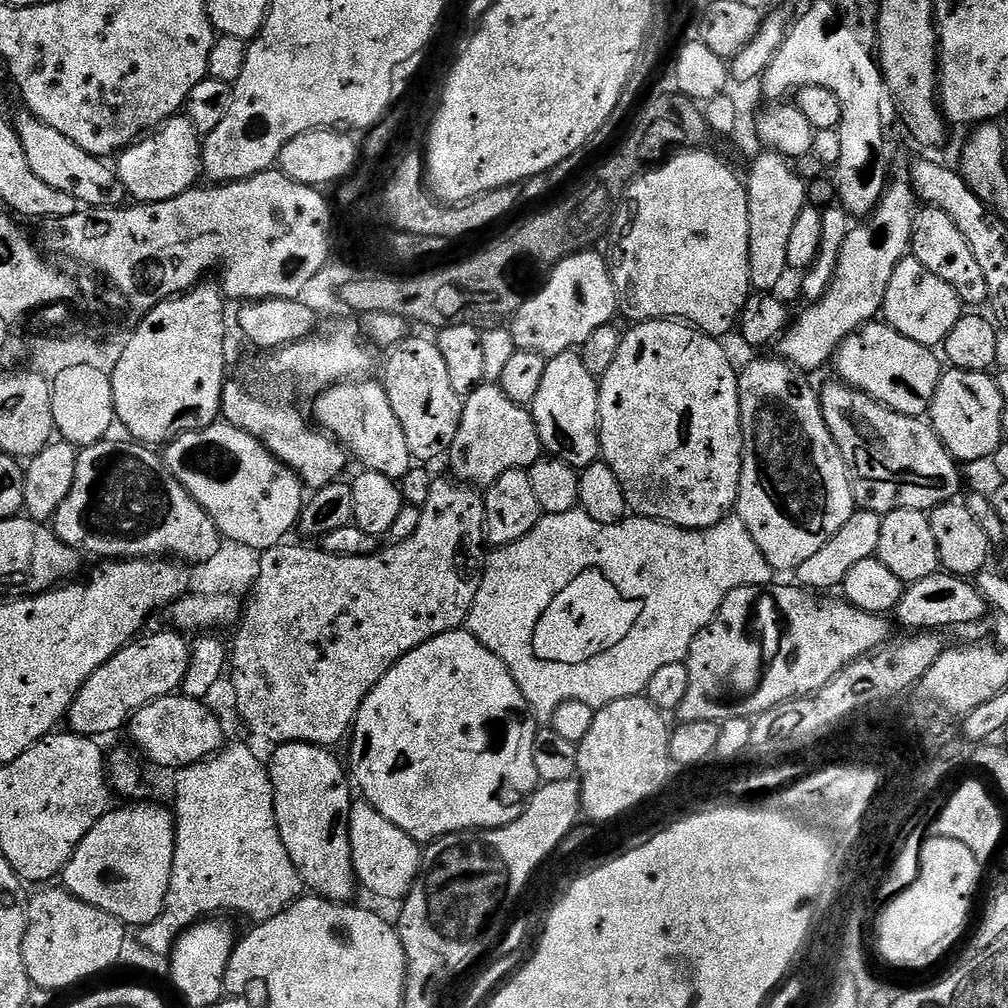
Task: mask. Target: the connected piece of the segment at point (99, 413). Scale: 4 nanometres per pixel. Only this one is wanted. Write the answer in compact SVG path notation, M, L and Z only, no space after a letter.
M74 366L71 370L62 370L62 374L51 381L51 386L52 417L56 423L55 431L63 443L74 444L77 449L89 448L111 433L108 431L117 419L109 373L94 370L91 366Z

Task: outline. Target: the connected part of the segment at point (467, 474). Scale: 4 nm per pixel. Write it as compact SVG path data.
M485 382L463 397L464 409L458 434L454 434L452 447L446 453L446 461L452 467L451 475L469 486L487 486L493 484L502 474L515 468L525 470L532 467L535 460L541 459L542 445L532 413L527 407L506 398L504 392L492 382Z

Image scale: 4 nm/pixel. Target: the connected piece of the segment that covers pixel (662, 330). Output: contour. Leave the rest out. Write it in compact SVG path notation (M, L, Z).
M646 320L623 333L618 346L618 358L614 358L614 366L610 366L610 370L606 370L599 381L600 456L610 466L610 470L618 474L618 482L622 482L622 494L626 494L628 507L635 515L660 520L676 528L709 528L723 520L736 507L744 457L744 435L740 429L740 377L738 368L732 365L727 350L720 344L723 343L717 337L708 336L691 324L678 320Z

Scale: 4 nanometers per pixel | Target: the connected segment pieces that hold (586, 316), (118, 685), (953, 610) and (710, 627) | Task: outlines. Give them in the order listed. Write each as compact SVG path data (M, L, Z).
M581 250L566 257L558 267L552 270L551 276L541 283L539 289L529 296L528 300L516 311L510 321L510 331L521 352L533 352L545 358L551 358L579 349L580 345L602 326L613 323L612 315L618 312L618 288L612 285L612 276L608 273L608 264L596 253L596 250Z
M179 631L176 632L141 635L132 643L121 646L107 662L94 670L94 674L88 676L88 681L73 698L72 705L68 707L67 727L77 736L108 736L119 728L121 731L142 706L179 693L186 676L186 666L190 666L190 644L179 636Z
M938 570L930 574L930 578L922 578L905 587L894 616L895 619L900 619L904 628L943 630L942 628L952 628L955 624L976 624L989 612L988 603L971 579Z
M779 582L751 584L750 586L738 586L738 590L730 590L730 594L726 594L722 606L718 606L718 614L714 614L712 621L698 633L688 651L686 663L690 670L690 687L687 688L686 698L682 698L682 706L678 709L678 716L680 716L681 721L715 720L723 722L739 716L757 718L763 715L764 712L774 710L788 700L814 695L830 683L844 667L850 666L851 663L854 663L855 660L862 656L871 656L871 654L884 648L889 643L888 635L891 634L892 628L884 621L887 619L883 615L874 612L863 612L840 598L837 598L837 600L815 600L812 597L815 595L811 591L805 590L800 586L795 587L791 588L790 585L779 584Z

